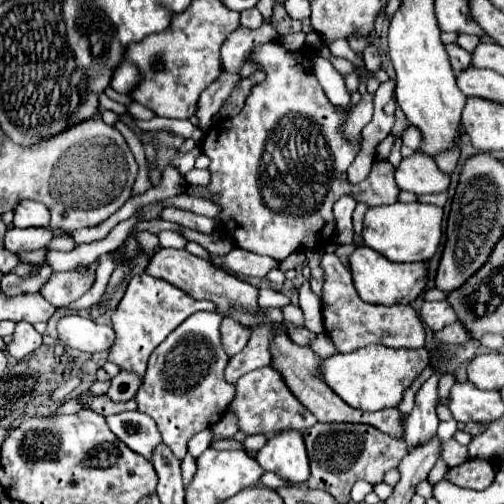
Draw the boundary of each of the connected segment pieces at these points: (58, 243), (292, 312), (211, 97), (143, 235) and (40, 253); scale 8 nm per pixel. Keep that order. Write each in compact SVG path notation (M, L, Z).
M61 235L61 237L55 237L53 243L47 245L47 249L57 249L57 251L71 251L75 247L75 241L71 235Z
M287 305L287 307L283 307L283 315L285 315L285 321L287 321L287 323L303 325L303 311L301 311L297 305Z
M221 73L221 77L217 81L213 81L199 97L197 101L197 113L195 117L199 119L199 129L207 131L211 127L211 119L213 115L221 109L221 103L227 99L227 95L231 93L231 89L237 85L239 75L233 73Z
M137 231L137 243L139 243L139 255L141 255L141 253L155 251L159 245L159 239L156 234L149 231Z
M41 248L34 251L26 251L23 253L19 253L19 258L22 262L26 263L41 263L45 260L45 257L48 253L46 248Z

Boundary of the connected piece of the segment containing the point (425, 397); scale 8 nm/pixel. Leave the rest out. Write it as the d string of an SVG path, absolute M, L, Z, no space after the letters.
M431 375L423 387L417 393L415 399L415 407L411 411L411 415L405 421L405 443L409 449L415 449L423 443L427 443L429 439L435 437L437 433L437 413L435 413L435 405L437 405L437 375Z

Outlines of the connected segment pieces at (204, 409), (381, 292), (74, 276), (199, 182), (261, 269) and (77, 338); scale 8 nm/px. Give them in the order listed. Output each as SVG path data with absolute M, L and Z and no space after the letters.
M201 311L187 317L175 331L171 331L153 351L145 381L135 395L137 411L155 419L163 443L177 459L185 457L185 443L195 433L217 423L233 399L233 385L223 377L229 357L221 347L221 319L223 317L219 313Z
M355 247L349 257L349 269L353 275L353 285L359 297L375 305L395 305L411 303L421 295L427 283L427 265L425 263L393 263L371 247Z
M95 263L89 265L87 273L77 271L59 271L53 273L41 287L41 295L55 307L65 307L71 301L79 299L91 289L95 281Z
M193 169L185 175L185 181L195 187L207 187L211 183L211 175L207 169Z
M235 247L231 253L227 253L225 257L213 257L215 265L225 265L229 271L237 273L237 275L245 275L245 277L267 277L267 273L275 267L279 267L279 261L267 255L259 255L259 253L251 253L245 249Z
M79 315L61 317L57 323L59 339L71 349L79 349L85 353L109 351L115 343L115 331L109 325L95 323L91 319Z

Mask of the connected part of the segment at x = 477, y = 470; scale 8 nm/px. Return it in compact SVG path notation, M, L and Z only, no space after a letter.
M467 459L465 463L447 469L445 479L467 489L487 489L495 479L495 467L485 459Z

